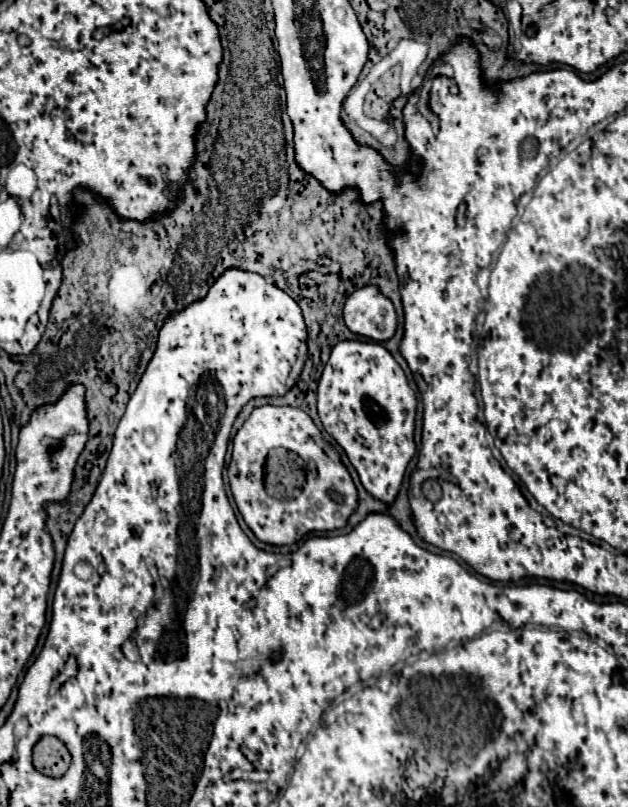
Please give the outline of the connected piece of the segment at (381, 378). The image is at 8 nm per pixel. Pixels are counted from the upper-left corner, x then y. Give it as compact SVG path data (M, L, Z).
M341 341L333 347L317 388L317 411L323 429L345 449L357 469L363 487L377 499L391 503L401 487L407 463L415 455L415 413L417 397L393 355L373 341Z

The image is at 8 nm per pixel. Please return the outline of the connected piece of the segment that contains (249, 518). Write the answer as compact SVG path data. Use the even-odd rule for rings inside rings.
M257 407L249 415L233 439L233 457L227 469L227 477L233 499L247 527L259 541L269 545L293 545L303 539L303 535L313 531L343 529L359 505L359 493L347 467L341 463L337 449L323 439L311 417L295 407ZM275 447L295 451L299 457L303 457L305 463L307 483L301 495L293 499L293 503L279 503L277 499L269 497L263 487L265 457ZM331 491L341 501L335 501Z

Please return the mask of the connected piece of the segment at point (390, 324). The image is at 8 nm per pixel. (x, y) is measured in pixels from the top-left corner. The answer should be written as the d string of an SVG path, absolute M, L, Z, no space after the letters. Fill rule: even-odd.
M365 285L347 297L343 321L351 333L373 341L387 341L397 331L395 307L377 285Z

